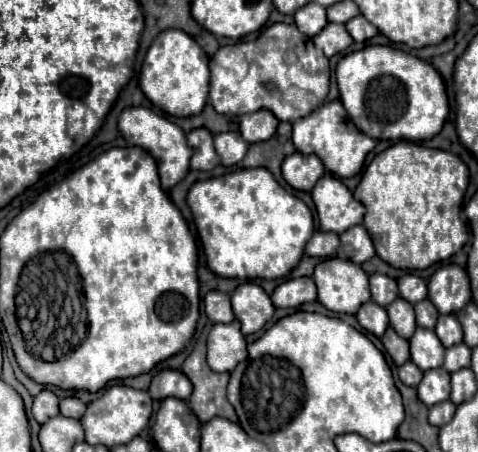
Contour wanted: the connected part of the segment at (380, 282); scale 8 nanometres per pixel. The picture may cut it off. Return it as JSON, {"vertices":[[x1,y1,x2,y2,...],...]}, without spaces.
{"vertices":[[370,275,370,293,372,293,372,301,386,307,390,305,396,297,398,297,398,287,396,281,390,279,388,275]]}

